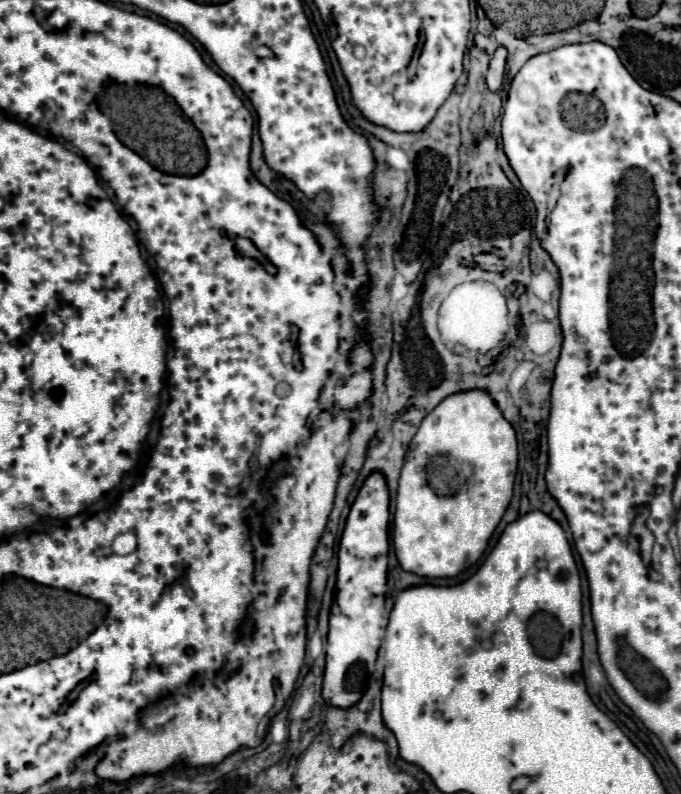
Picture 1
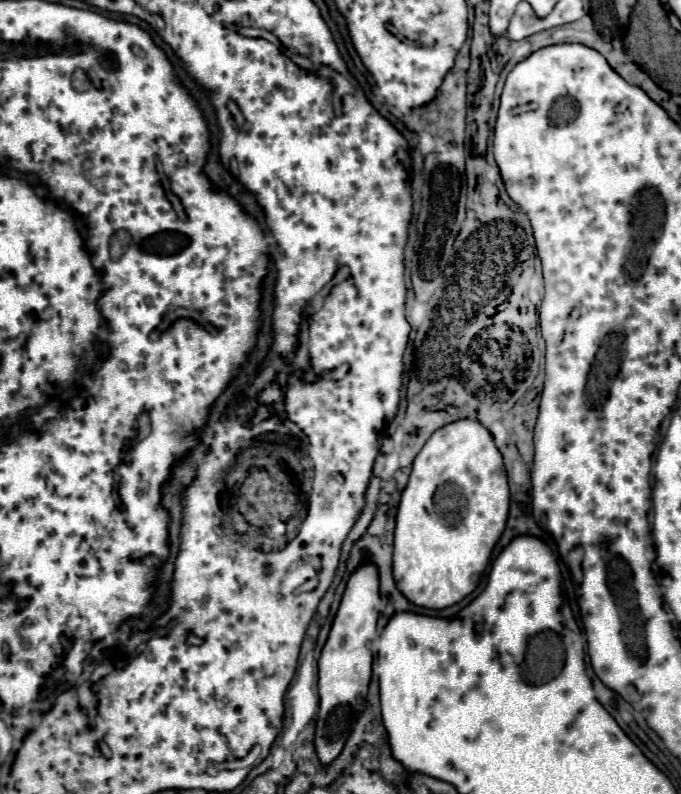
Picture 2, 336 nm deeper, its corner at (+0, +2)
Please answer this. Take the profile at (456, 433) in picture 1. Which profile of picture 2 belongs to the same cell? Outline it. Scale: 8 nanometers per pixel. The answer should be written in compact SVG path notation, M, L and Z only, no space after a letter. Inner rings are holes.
M458 420L432 434L414 460L410 482L402 492L394 534L394 580L396 588L416 606L442 610L464 600L486 570L492 550L508 520L510 490L502 454L492 434L476 420Z

